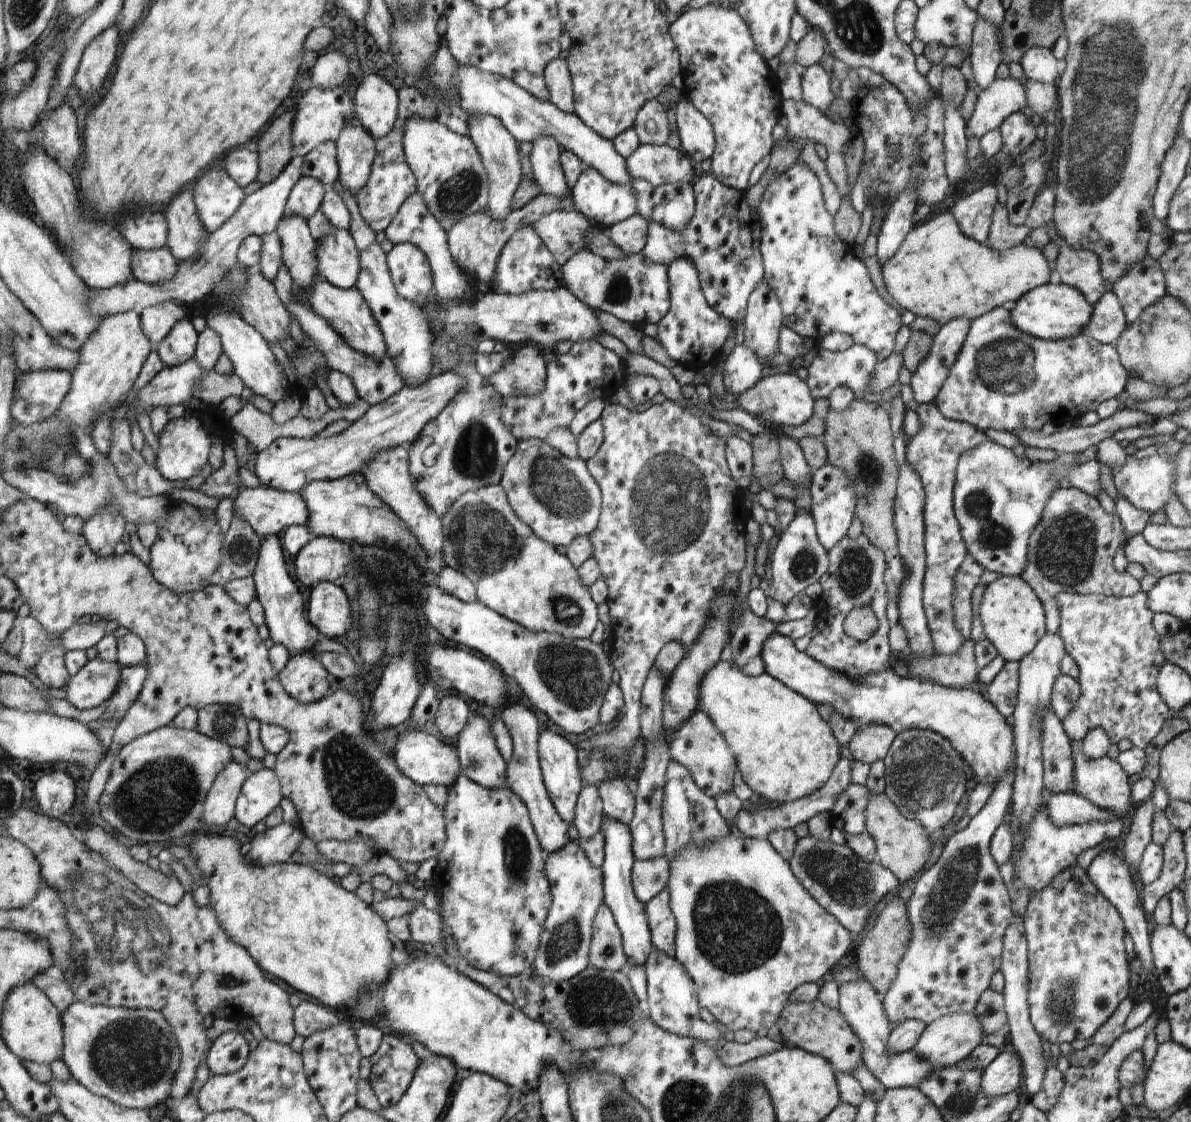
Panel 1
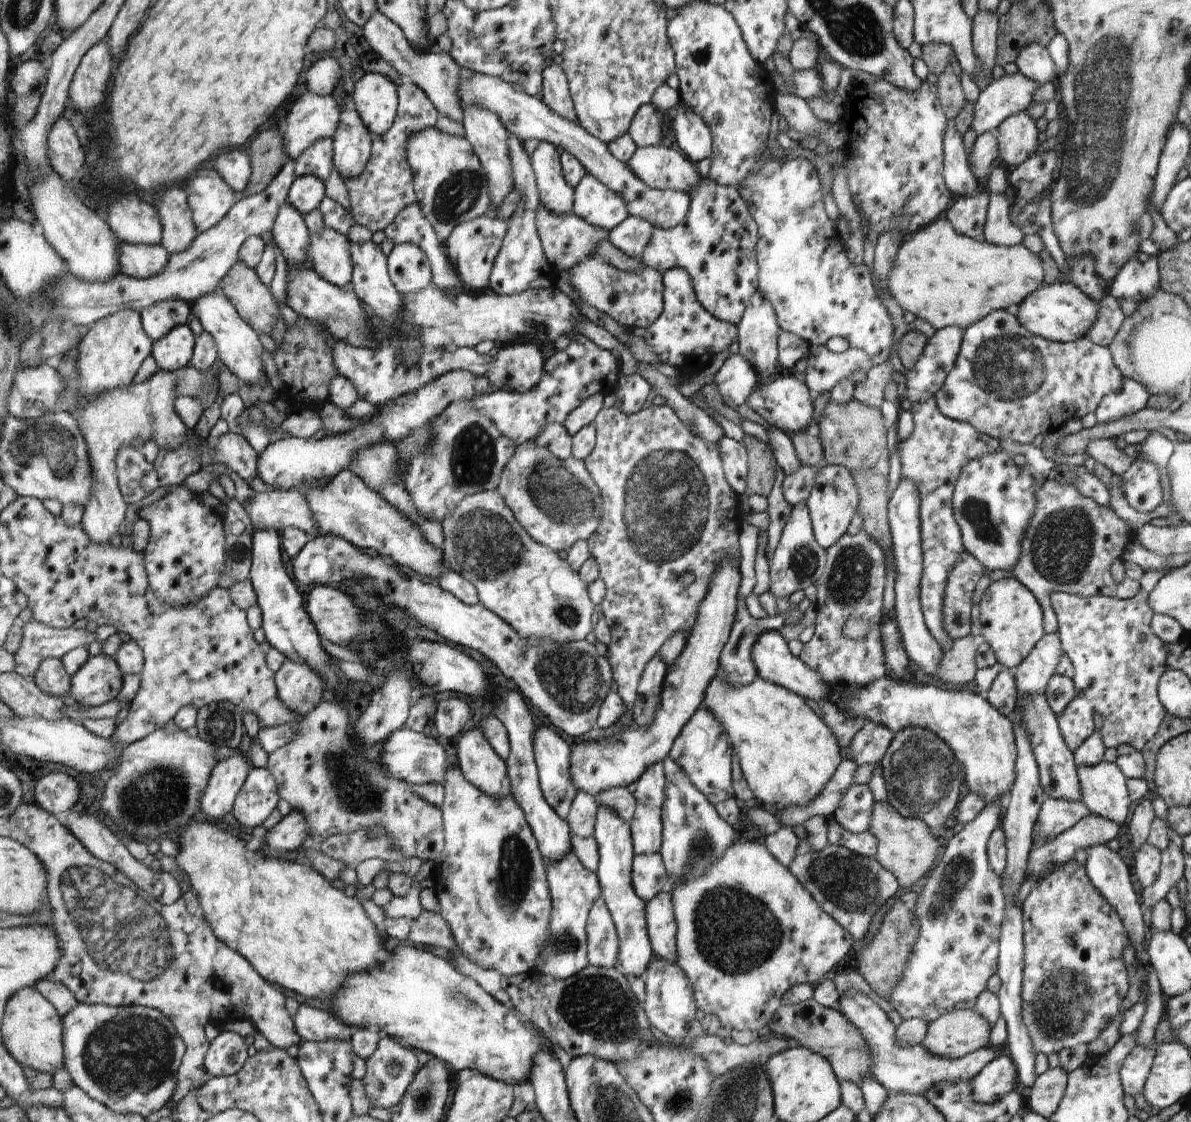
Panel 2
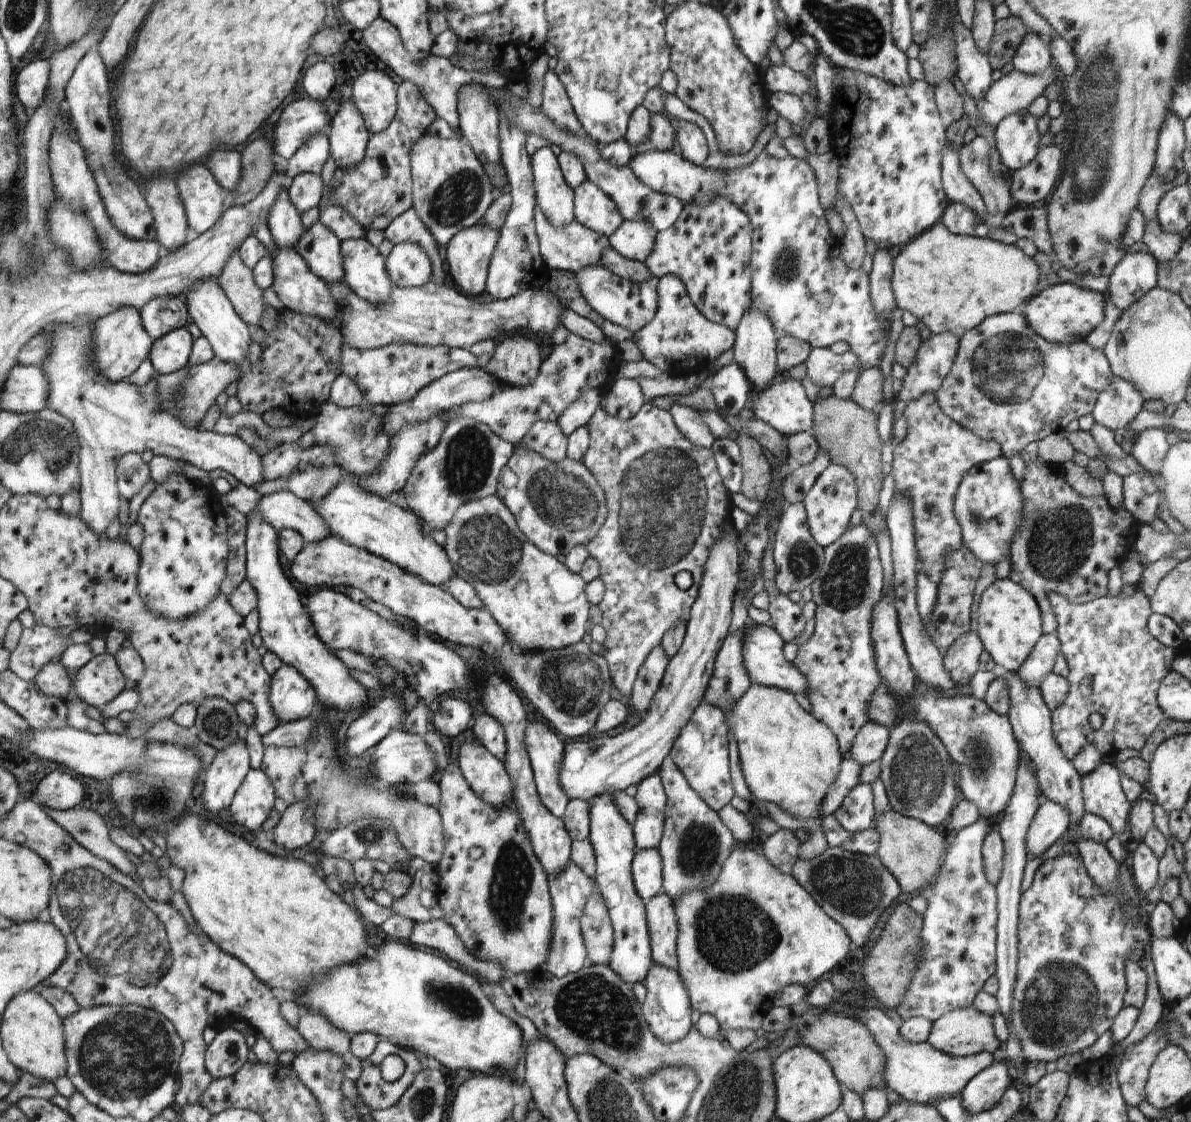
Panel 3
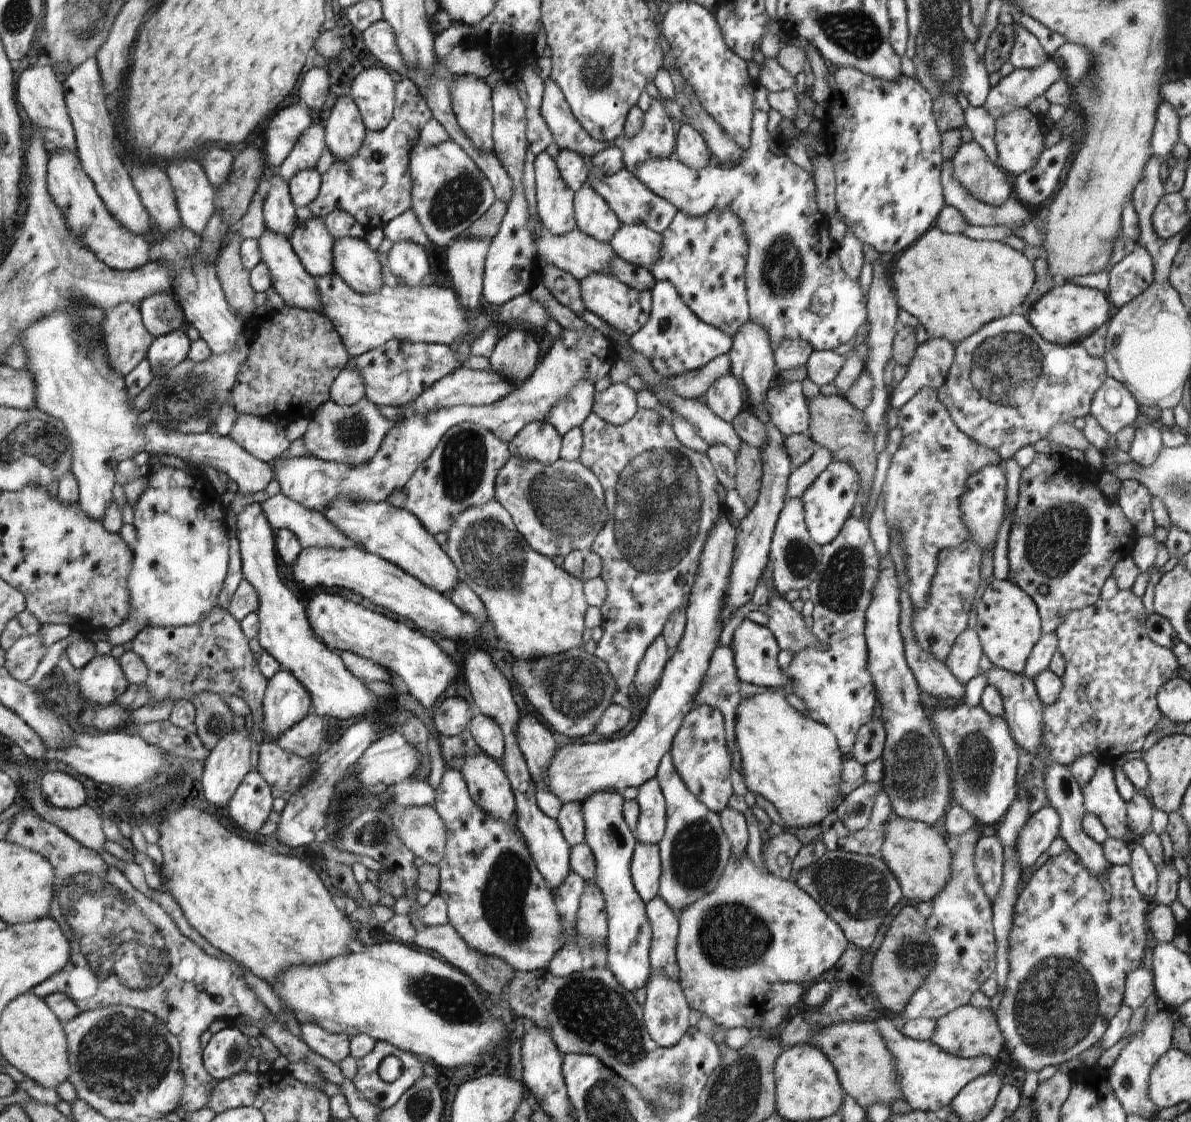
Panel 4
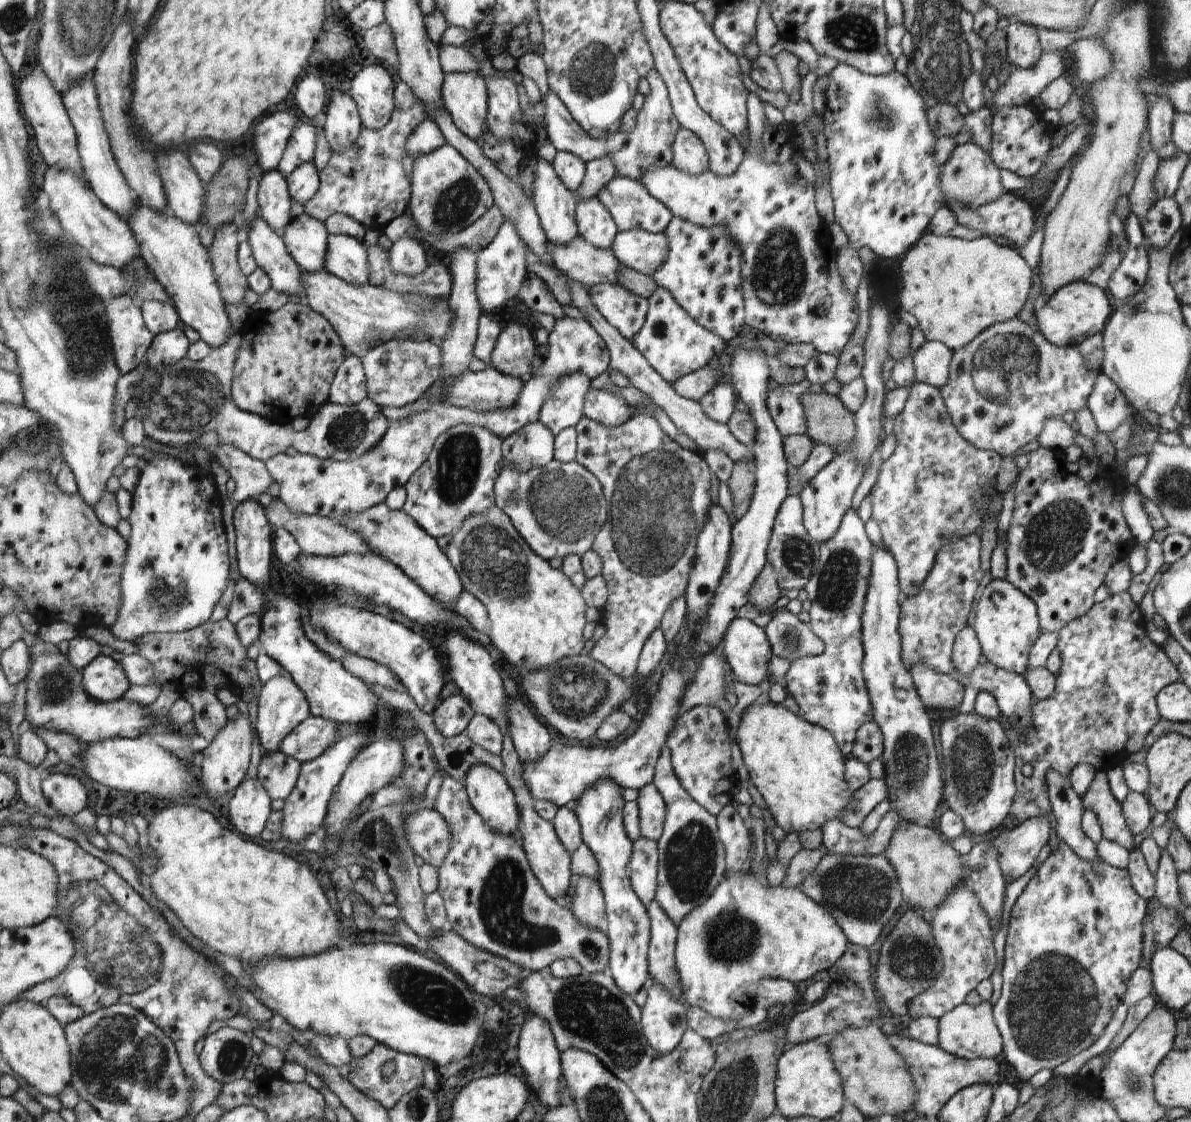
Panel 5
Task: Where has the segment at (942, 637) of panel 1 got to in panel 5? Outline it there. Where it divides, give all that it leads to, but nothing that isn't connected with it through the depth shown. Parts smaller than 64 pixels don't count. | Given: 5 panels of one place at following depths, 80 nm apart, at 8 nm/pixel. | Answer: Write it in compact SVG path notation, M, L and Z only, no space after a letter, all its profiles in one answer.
M916 381L909 388L904 408L894 419L895 451L882 462L872 490L871 516L878 522L883 546L892 552L900 565L902 597L918 592L926 575L934 566L938 549L952 537L976 530L983 524L983 506L979 503L985 494L985 485L994 483L1001 469L1001 456L994 451L979 449L956 430L938 387Z

